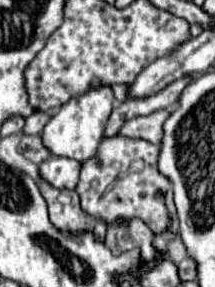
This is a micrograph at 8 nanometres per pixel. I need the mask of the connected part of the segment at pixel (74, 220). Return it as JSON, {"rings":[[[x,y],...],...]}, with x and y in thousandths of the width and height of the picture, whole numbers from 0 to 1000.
{"rings":[[[186,627],[177,648],[205,697],[223,704],[233,774],[270,801],[335,808],[335,815],[428,808],[447,767],[428,767],[428,753],[381,739],[372,690],[353,683],[344,662],[270,662],[270,655],[242,655],[233,641],[205,641],[205,627]]]}

